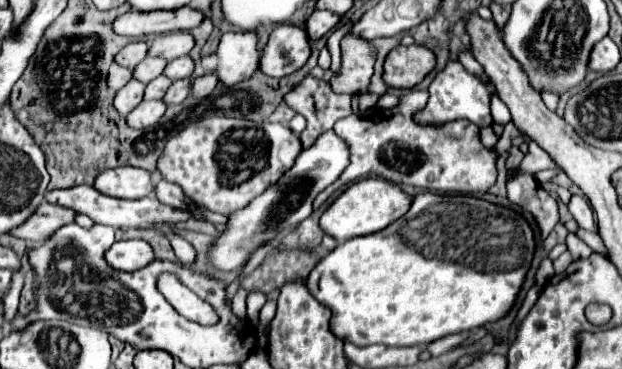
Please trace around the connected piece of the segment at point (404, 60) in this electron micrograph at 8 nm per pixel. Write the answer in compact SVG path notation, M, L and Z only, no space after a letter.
M396 46L384 64L384 80L392 88L412 88L436 68L436 54L426 46Z

